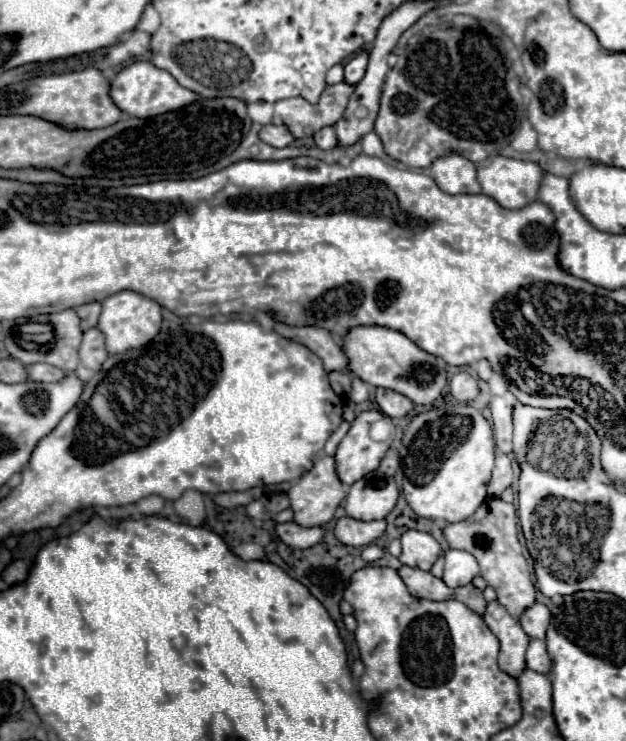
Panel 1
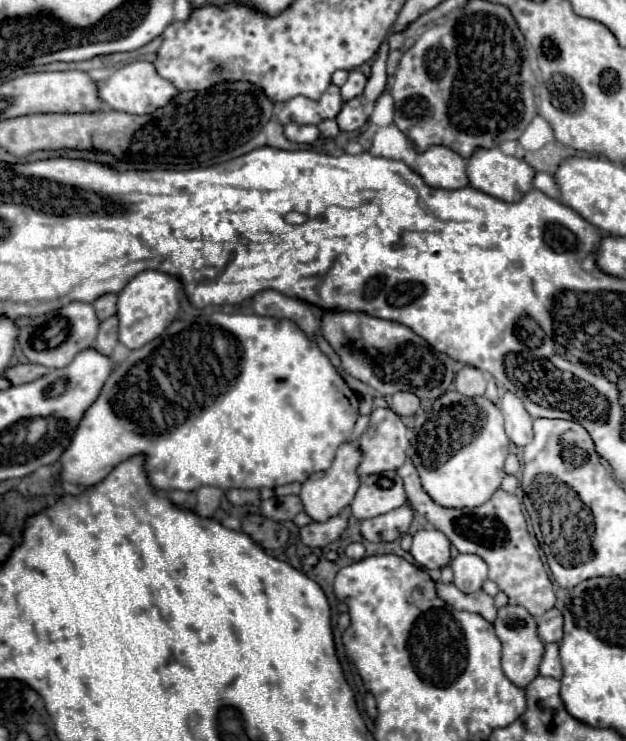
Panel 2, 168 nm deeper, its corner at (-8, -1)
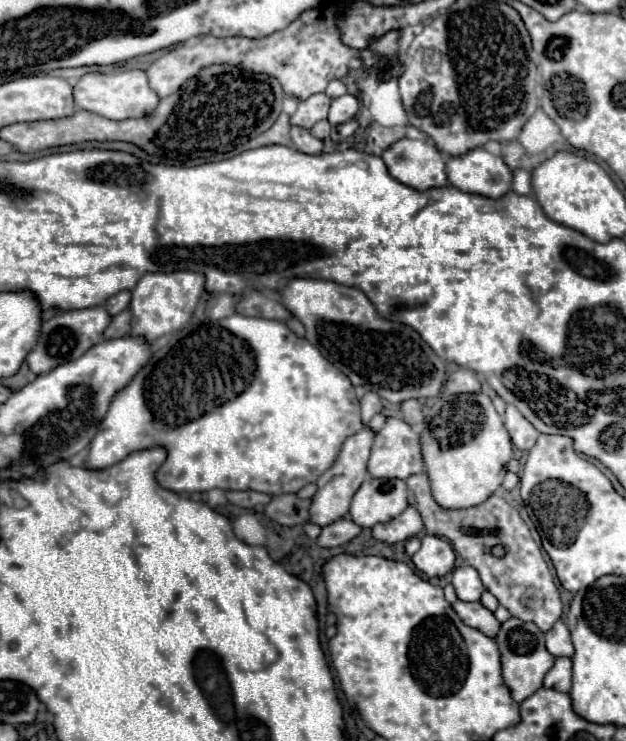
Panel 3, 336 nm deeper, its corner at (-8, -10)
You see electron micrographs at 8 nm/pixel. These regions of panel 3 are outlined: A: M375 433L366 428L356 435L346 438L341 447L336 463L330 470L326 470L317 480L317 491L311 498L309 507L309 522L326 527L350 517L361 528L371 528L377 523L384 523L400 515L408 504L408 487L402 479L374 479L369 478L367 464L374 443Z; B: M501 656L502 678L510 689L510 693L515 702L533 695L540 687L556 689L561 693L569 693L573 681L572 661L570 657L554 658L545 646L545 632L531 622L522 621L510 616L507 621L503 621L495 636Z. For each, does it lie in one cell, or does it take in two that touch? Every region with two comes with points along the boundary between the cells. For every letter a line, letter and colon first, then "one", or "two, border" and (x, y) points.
A: two, border (368, 478), (355, 491), (348, 507), (348, 516)
B: two, border (555, 658), (553, 664), (543, 676), (543, 685)

